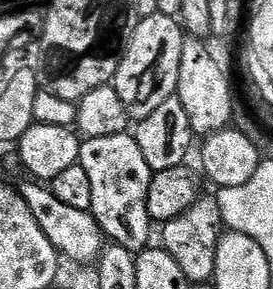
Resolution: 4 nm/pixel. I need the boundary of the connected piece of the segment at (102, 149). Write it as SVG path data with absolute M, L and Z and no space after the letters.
M131 131L96 135L81 143L78 161L90 177L92 217L99 222L101 232L111 243L123 248L132 246L135 254L149 243L148 191L153 171L146 166L146 158L142 158L142 150L138 150L138 142Z

